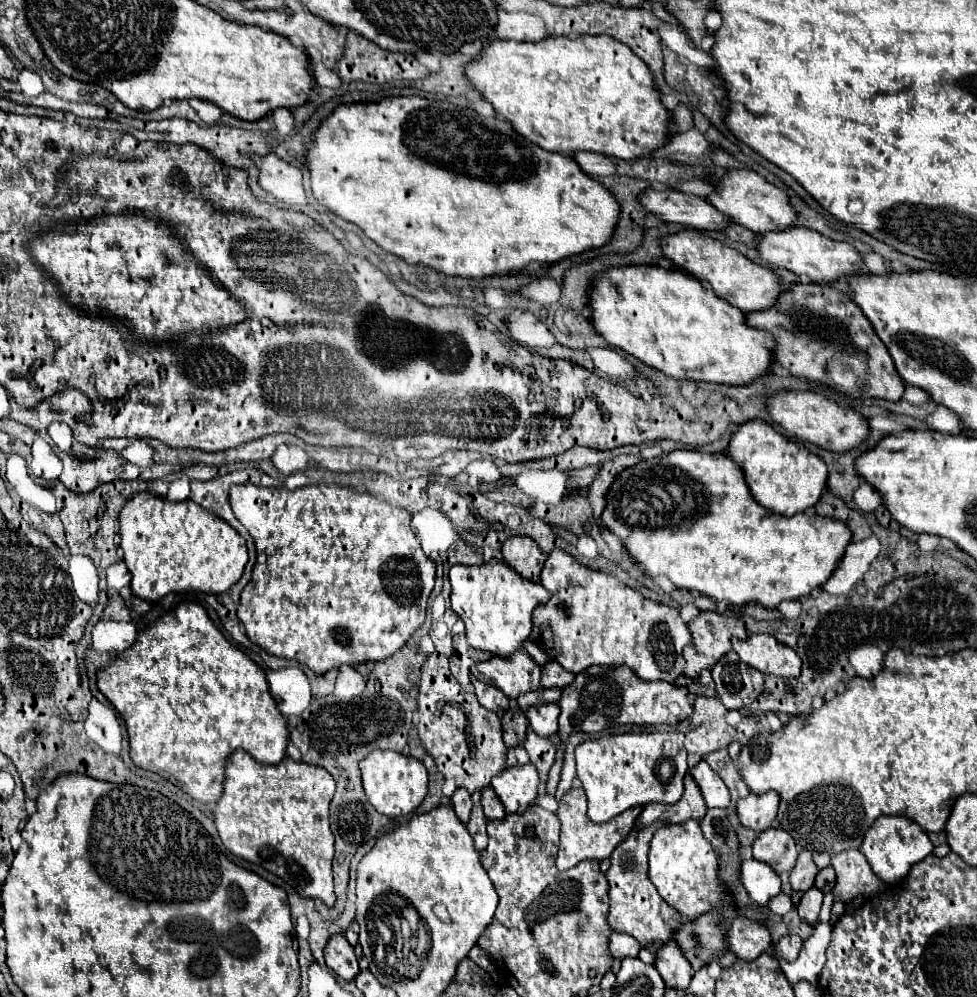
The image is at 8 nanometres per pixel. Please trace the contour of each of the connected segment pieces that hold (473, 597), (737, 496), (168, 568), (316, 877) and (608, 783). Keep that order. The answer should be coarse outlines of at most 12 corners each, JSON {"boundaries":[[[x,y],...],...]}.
{"boundaries":[[[505,560],[455,564],[473,648],[513,654],[549,592]],[[727,454],[623,470],[601,520],[649,578],[737,606],[821,588],[853,536]],[[137,492],[119,516],[131,590],[237,584],[245,540],[193,500]],[[225,762],[223,846],[329,908],[327,770]],[[681,732],[615,734],[575,748],[591,822],[675,804]]]}

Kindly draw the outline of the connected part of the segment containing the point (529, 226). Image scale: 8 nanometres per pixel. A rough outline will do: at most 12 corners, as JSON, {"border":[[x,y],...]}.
{"border":[[343,104],[315,198],[447,276],[613,240],[617,198],[503,118]]}

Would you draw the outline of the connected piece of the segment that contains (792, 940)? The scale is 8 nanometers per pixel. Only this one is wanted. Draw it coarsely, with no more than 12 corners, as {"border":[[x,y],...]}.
{"border":[[797,934],[773,944],[777,958],[791,962],[799,956],[803,940]]}

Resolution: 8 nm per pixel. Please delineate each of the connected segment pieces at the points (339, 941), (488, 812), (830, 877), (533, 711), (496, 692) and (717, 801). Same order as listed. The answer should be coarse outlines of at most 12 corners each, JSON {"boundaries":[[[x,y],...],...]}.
{"boundaries":[[[333,934],[325,964],[343,980],[359,974],[345,934]],[[491,786],[483,790],[481,804],[489,820],[505,818],[505,808]],[[833,866],[819,870],[815,886],[825,894],[835,886]],[[559,706],[527,708],[529,726],[543,738],[557,734]],[[471,676],[477,700],[493,712],[507,710],[509,698],[499,688]],[[701,760],[689,770],[709,808],[727,808],[729,790]]]}

